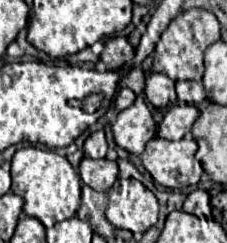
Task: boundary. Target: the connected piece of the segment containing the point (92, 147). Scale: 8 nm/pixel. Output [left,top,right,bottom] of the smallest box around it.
[84,131,106,159]

